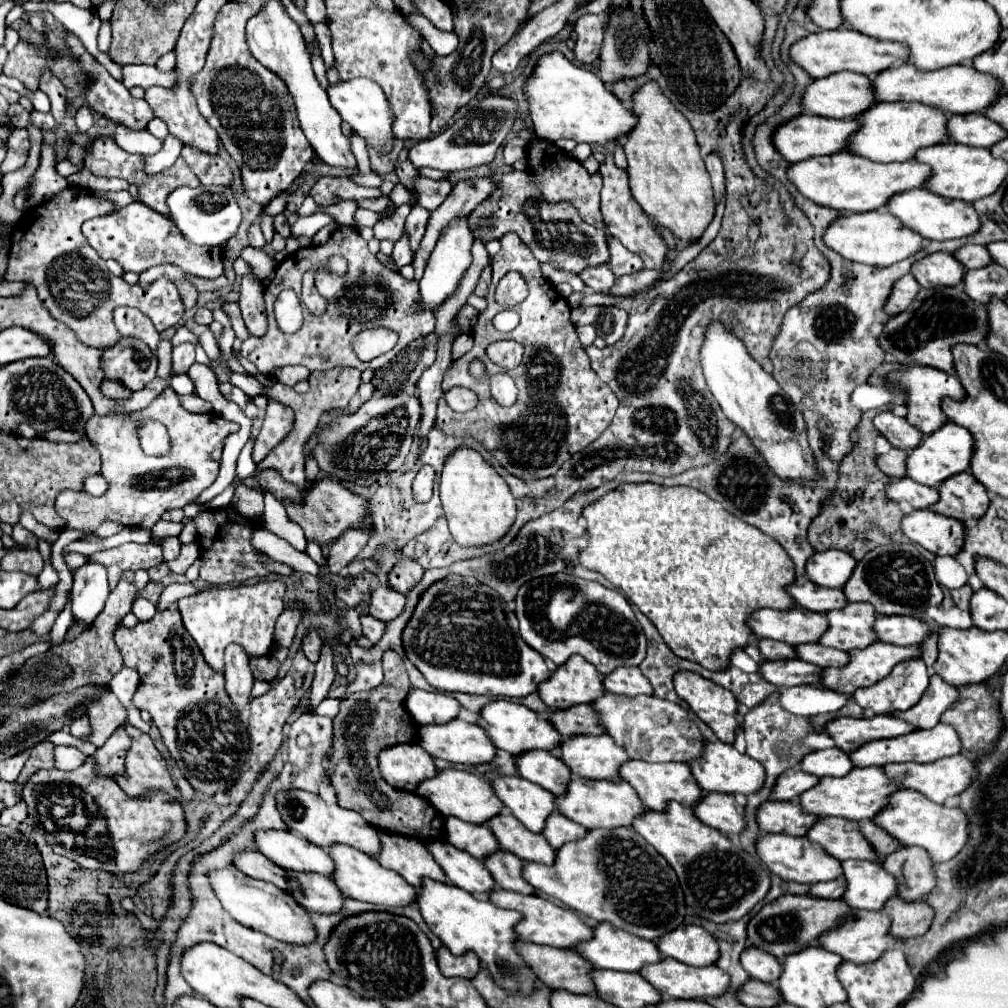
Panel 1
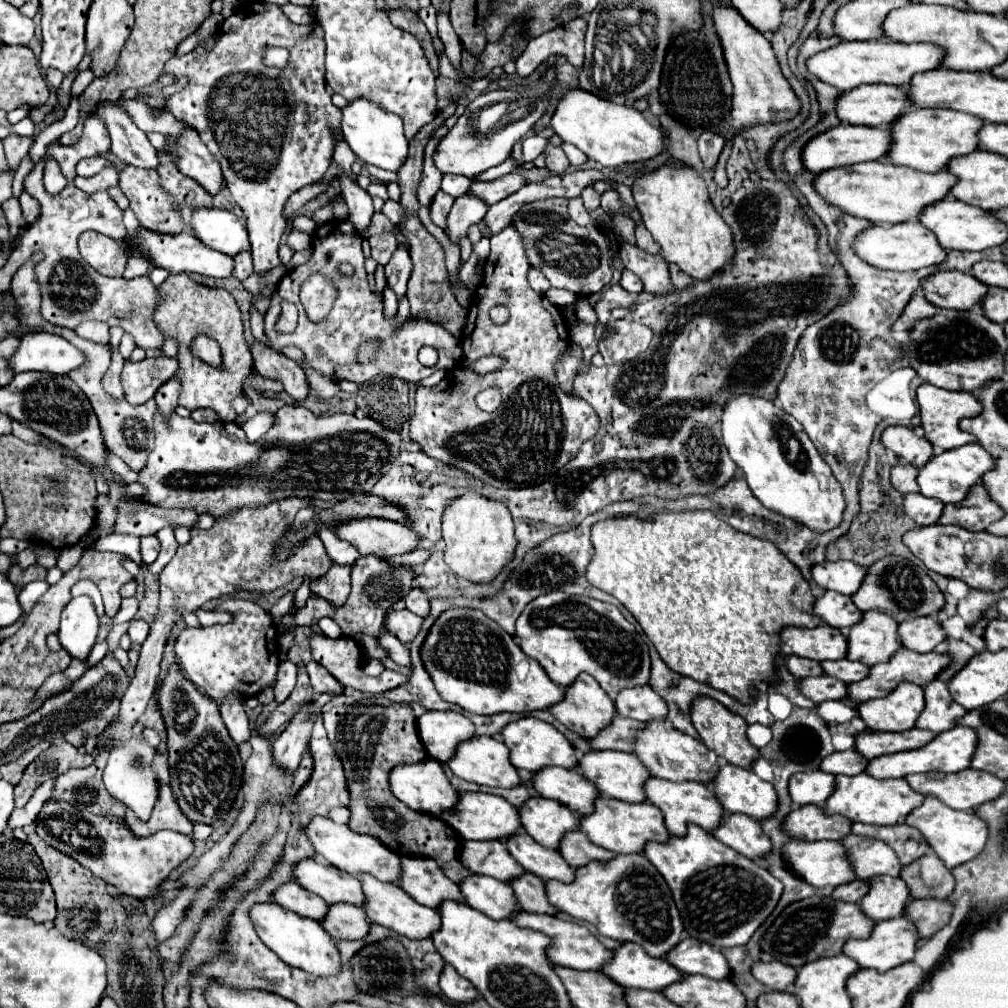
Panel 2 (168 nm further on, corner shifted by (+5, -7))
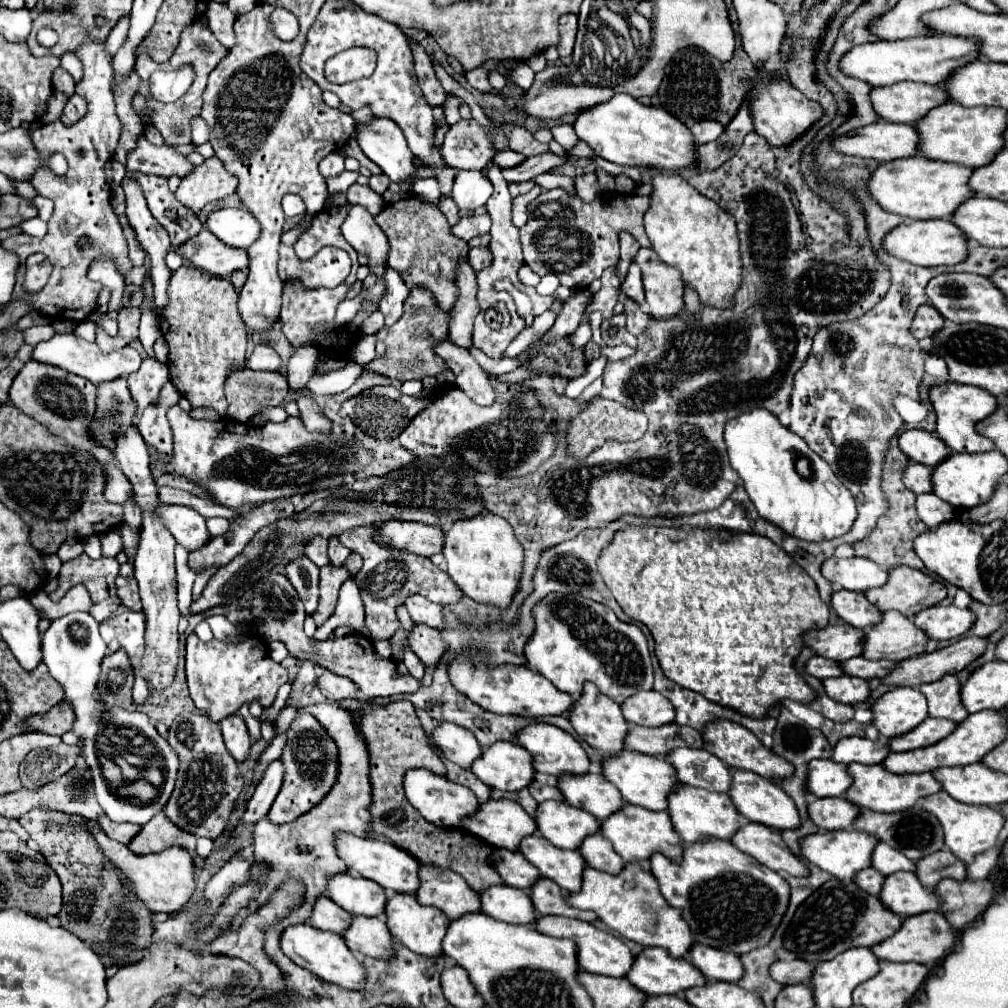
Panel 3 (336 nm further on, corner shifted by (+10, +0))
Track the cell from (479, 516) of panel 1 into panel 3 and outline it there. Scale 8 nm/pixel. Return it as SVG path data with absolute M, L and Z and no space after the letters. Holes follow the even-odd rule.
M484 513L466 521L456 521L444 533L444 557L448 561L448 575L476 603L508 609L520 587L524 549L514 537L508 521L494 513Z

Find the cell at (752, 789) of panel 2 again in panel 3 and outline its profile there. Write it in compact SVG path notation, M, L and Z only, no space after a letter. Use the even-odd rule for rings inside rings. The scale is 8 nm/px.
M732 771L732 789L730 789L730 799L736 805L736 809L740 811L742 817L746 817L752 823L762 823L766 827L784 831L784 829L796 829L800 827L800 815L798 809L794 805L794 801L782 791L780 785L748 773L748 771Z

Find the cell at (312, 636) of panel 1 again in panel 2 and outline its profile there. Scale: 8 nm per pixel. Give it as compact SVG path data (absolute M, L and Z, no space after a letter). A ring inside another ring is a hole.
M315 660L305 664L305 668L307 668L307 674L311 678L311 686L313 686L315 694L325 694L325 692L341 694L343 692L343 686L323 666L319 666Z

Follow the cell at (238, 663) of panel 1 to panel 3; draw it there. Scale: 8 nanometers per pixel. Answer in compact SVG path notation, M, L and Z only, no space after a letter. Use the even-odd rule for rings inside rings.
M230 715L226 717L222 723L220 723L220 729L222 729L222 735L224 735L224 743L226 743L226 749L230 751L230 755L242 763L248 759L248 753L250 753L250 735L248 735L248 729L246 729L246 723L242 721L240 715Z

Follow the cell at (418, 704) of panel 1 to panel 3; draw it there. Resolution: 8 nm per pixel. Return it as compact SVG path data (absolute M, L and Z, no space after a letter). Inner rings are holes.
M440 723L432 739L446 759L454 761L466 771L470 771L472 761L482 755L482 747L478 745L476 737L468 729L454 723Z

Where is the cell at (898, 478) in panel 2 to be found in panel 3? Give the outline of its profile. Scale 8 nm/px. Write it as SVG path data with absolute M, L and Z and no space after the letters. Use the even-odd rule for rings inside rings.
M910 463L908 469L904 471L902 481L916 495L932 493L932 489L930 489L930 473L932 473L932 467L926 467L926 465L920 465L920 463Z

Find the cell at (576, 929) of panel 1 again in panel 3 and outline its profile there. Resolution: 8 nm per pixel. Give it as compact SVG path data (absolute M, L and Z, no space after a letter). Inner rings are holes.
M538 917L538 923L534 925L536 931L544 933L544 935L552 935L552 937L564 937L564 939L572 939L578 941L578 963L586 973L596 973L596 975L606 975L606 977L626 977L632 963L634 963L634 955L632 951L624 945L622 939L596 929L592 923L580 921L580 919L568 919L568 917Z

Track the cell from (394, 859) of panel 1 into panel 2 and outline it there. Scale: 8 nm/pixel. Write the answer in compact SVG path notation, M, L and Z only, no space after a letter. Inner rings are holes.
M401 856L401 874L397 884L419 904L437 908L443 900L463 900L459 886L449 880L431 858Z

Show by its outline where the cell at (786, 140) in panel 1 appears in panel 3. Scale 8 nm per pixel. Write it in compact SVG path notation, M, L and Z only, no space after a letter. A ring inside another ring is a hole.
M878 121L850 135L834 139L834 149L846 155L876 161L894 161L918 155L918 131L914 125Z

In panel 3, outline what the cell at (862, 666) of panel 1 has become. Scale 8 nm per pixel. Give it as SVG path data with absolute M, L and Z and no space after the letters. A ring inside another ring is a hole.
M966 637L960 639L958 643L910 657L902 663L898 663L888 677L880 679L882 683L892 683L892 685L904 685L904 687L920 687L922 683L932 683L942 679L944 675L954 675L966 669L974 659L982 657L986 651L988 637Z

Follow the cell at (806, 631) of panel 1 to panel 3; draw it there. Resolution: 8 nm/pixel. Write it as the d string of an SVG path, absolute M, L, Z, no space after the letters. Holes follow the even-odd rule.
M838 623L820 631L808 631L804 635L804 643L818 655L842 663L850 657L862 655L862 633L862 629Z

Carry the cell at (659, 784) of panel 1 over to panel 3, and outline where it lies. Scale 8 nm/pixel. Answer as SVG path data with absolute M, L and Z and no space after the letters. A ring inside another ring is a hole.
M682 785L670 795L668 809L670 809L674 829L678 831L678 835L682 837L682 841L686 845L704 841L706 837L730 841L732 835L742 827L742 815L738 813L738 809L734 807L734 803L730 801L730 797L726 793L714 793L708 789Z

